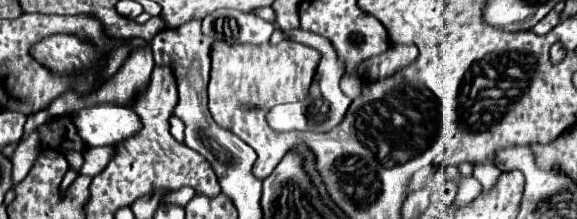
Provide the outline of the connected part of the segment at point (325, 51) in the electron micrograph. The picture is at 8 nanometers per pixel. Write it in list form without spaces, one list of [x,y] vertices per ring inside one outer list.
[[[289,30],[289,34],[285,34],[285,38],[293,38],[295,42],[313,46],[315,50],[319,50],[323,54],[323,58],[321,58],[321,66],[317,70],[317,78],[313,80],[313,86],[311,86],[311,92],[309,92],[307,100],[271,108],[269,114],[267,114],[269,126],[273,130],[279,130],[279,132],[283,132],[283,130],[311,130],[311,132],[333,130],[345,118],[345,112],[347,112],[347,108],[351,104],[351,98],[347,98],[339,88],[339,82],[341,82],[341,78],[345,74],[345,64],[339,60],[337,50],[333,48],[333,44],[321,34],[305,32],[305,30]]]

